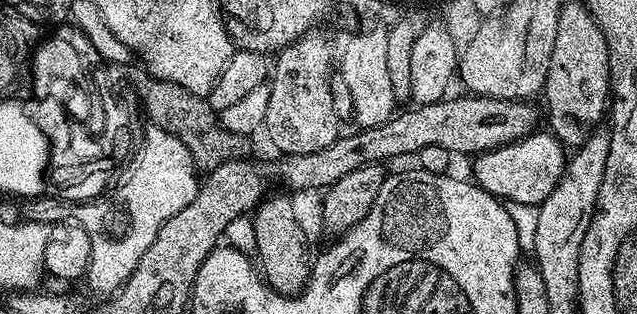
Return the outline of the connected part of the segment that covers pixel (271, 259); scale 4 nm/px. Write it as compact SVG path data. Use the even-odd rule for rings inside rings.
M268 195L259 201L251 220L251 232L255 235L255 252L259 255L258 267L265 282L283 296L297 296L311 280L313 251L307 245L307 232L295 213L292 197Z

